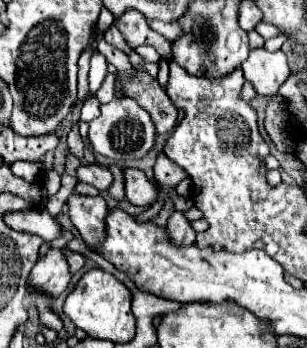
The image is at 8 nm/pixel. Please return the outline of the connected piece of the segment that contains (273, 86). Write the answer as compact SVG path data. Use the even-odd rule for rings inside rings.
M265 48L251 50L249 58L241 64L245 78L253 84L257 96L275 96L279 86L289 76L287 56L277 52L267 52Z

